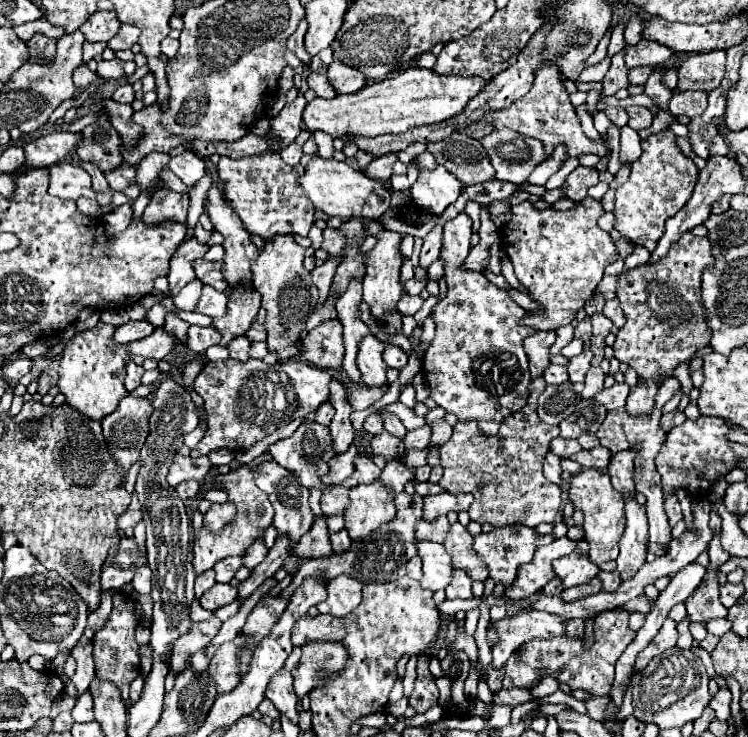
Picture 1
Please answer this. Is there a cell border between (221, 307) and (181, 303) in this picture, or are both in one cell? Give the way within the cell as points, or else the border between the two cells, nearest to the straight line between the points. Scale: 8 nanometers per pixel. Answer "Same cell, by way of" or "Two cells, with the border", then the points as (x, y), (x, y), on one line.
Two cells, with the border (196, 311), (198, 301), (200, 300), (202, 289), (205, 284)

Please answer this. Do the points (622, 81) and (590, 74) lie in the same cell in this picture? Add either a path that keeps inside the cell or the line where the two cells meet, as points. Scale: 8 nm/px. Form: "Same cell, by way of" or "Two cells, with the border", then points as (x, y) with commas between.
Two cells, with the border (601, 82), (605, 79), (606, 73), (610, 68), (611, 59)

